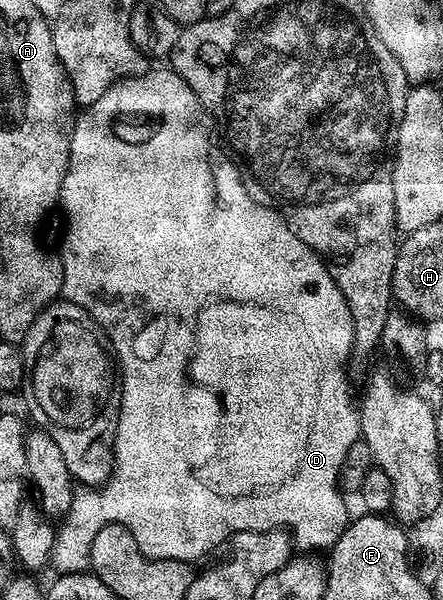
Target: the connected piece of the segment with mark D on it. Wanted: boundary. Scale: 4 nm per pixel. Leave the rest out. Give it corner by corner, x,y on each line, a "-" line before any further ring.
172,68
153,70
151,69
149,72
136,78
122,79
112,88
108,88
108,92
104,92
104,96
100,96
100,100
96,100
96,104
85,107
77,115
74,131
72,132
72,140
70,141
70,163
66,169
66,179
62,185
62,201
60,203
61,209
63,211
66,209
66,235
63,236
62,242
60,238
60,253
62,256
62,267
64,268
64,284
62,285
61,297
67,302
76,304
81,310
88,311
96,320
96,324
100,324
100,328
109,336
110,343
114,346
114,352
118,356
122,380
122,403
118,413
118,432
114,448
113,475
103,488
82,488
75,493
74,502
70,506
70,514
66,518
68,522
64,528
61,529
59,527
56,532
56,545
52,557
53,567
57,567
58,571
62,574
83,573
90,565
92,536
96,536
96,532
100,532
100,528
109,522
124,524
124,528
128,528
128,532
132,532
136,536
136,546
140,548
140,552
144,552
144,556
159,558
160,560
180,560
181,562
191,564
197,563
197,558
204,557
209,550
216,549
221,542
223,545
231,534
239,534
245,530
261,532
262,530
280,530
285,528
287,531
292,532
293,545
297,549
298,546
302,549
299,551
329,551
330,547
336,544
338,537
346,531
346,527
352,518
352,514
346,511
345,500
347,501
347,499
340,489
340,479
344,458
348,456
348,448
352,448
352,444
359,441
360,438
360,414
356,409
355,395
354,398
350,395
350,378
346,375
346,361
349,360
350,354
352,355
354,350
354,321
352,320
352,312
348,308
340,288
335,284
334,277
330,275
330,267
324,261
322,255
312,248
308,248
308,244
304,240
296,237
292,232
292,228
288,228
286,221
272,208
252,200
252,196
248,196
248,188
244,188
242,175
236,169
235,163
228,160
225,153
222,153
223,155
218,154
217,148
210,146
210,130
212,131
212,126
208,121
208,115
203,110
200,100
188,88
185,80

